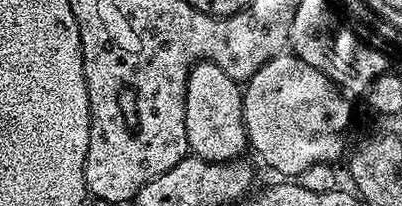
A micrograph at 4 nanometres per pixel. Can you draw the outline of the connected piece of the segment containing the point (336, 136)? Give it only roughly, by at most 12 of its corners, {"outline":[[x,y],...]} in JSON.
{"outline":[[293,52],[242,89],[249,148],[286,179],[337,162],[343,90]]}

